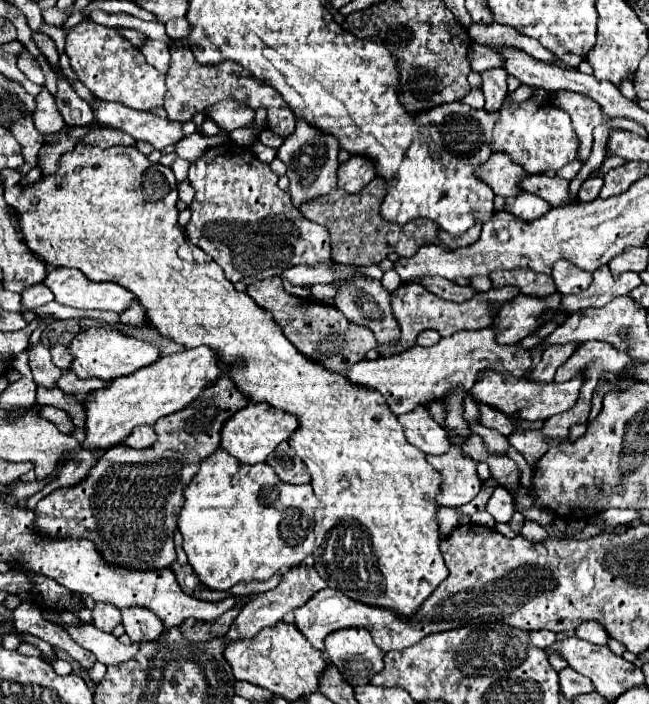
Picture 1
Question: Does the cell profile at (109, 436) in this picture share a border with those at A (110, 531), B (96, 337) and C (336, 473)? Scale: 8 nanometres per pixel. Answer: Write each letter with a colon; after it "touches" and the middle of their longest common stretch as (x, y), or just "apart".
A: touches (187, 404)
B: touches (135, 370)
C: touches (211, 351)

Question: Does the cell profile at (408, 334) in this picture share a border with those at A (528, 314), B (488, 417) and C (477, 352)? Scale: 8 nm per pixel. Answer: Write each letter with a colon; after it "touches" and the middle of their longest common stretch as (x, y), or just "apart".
A: touches (507, 300)
B: apart
C: touches (466, 329)

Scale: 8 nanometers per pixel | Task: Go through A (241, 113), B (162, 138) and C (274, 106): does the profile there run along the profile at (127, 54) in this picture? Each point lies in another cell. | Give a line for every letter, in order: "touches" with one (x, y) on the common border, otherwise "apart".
A: apart
B: touches (121, 103)
C: touches (165, 90)

